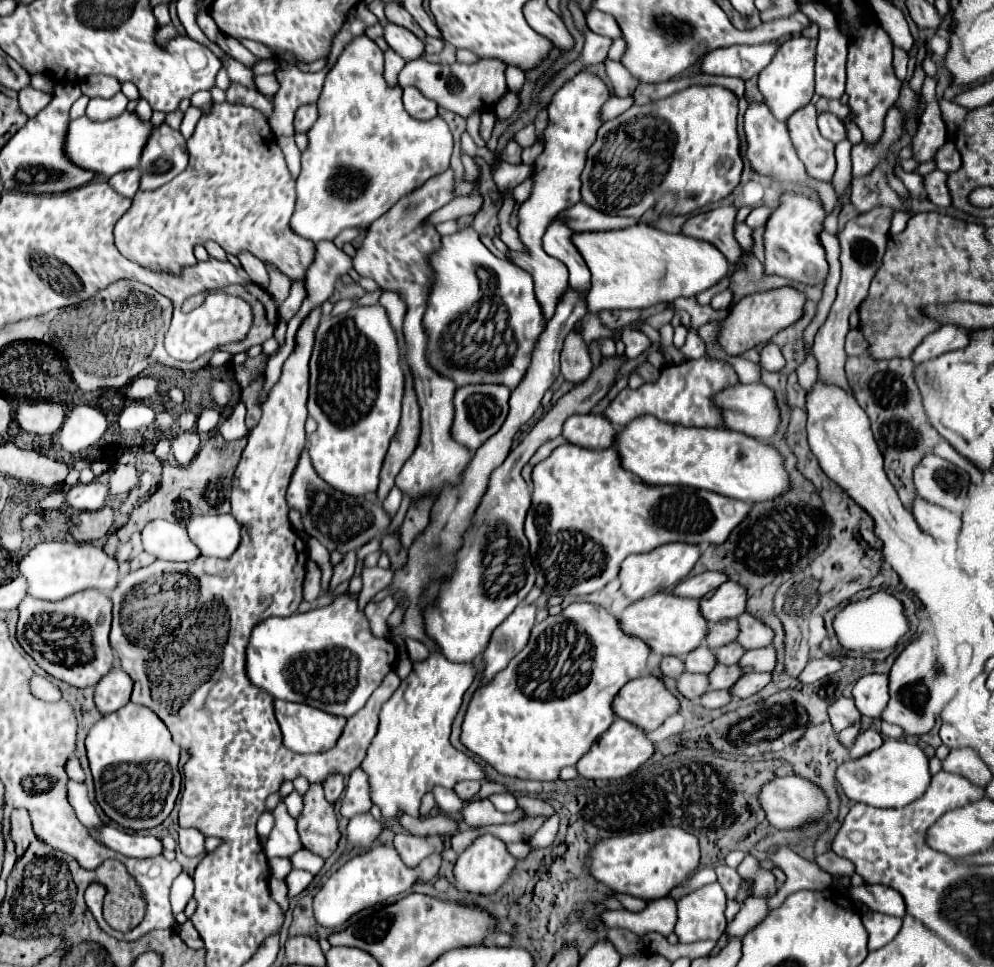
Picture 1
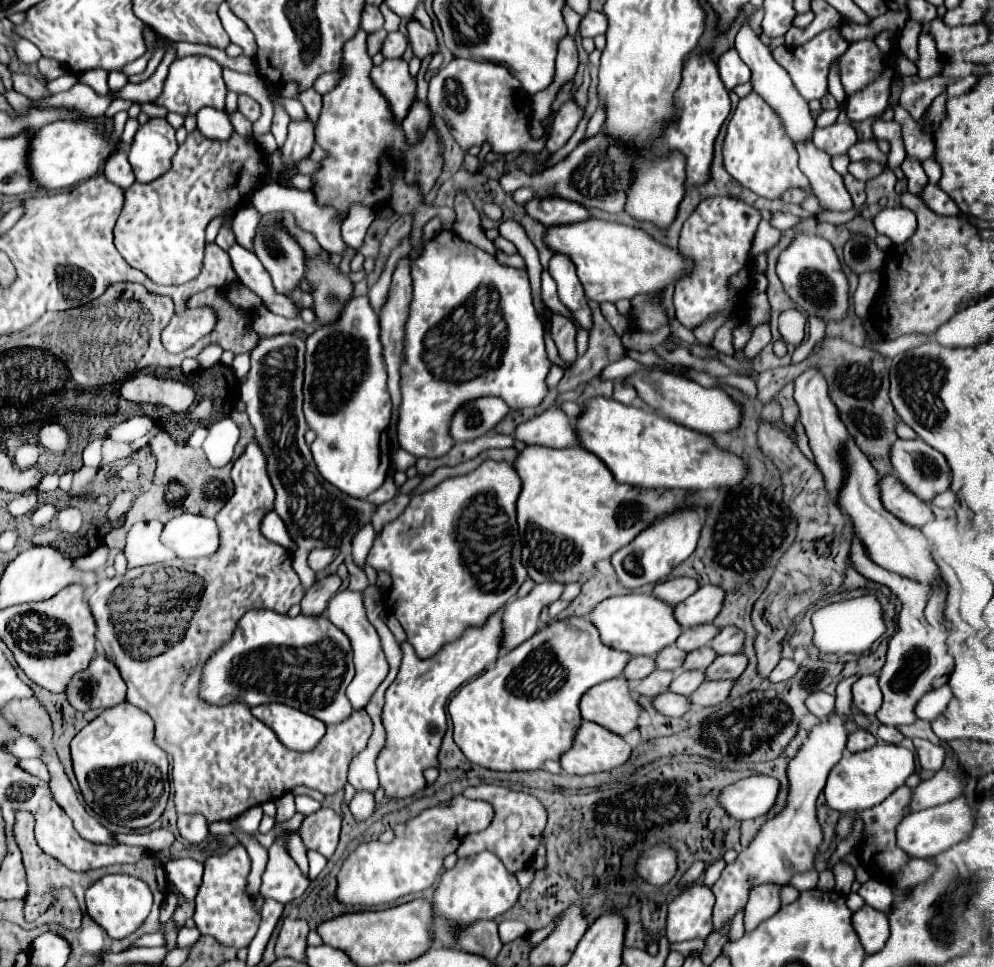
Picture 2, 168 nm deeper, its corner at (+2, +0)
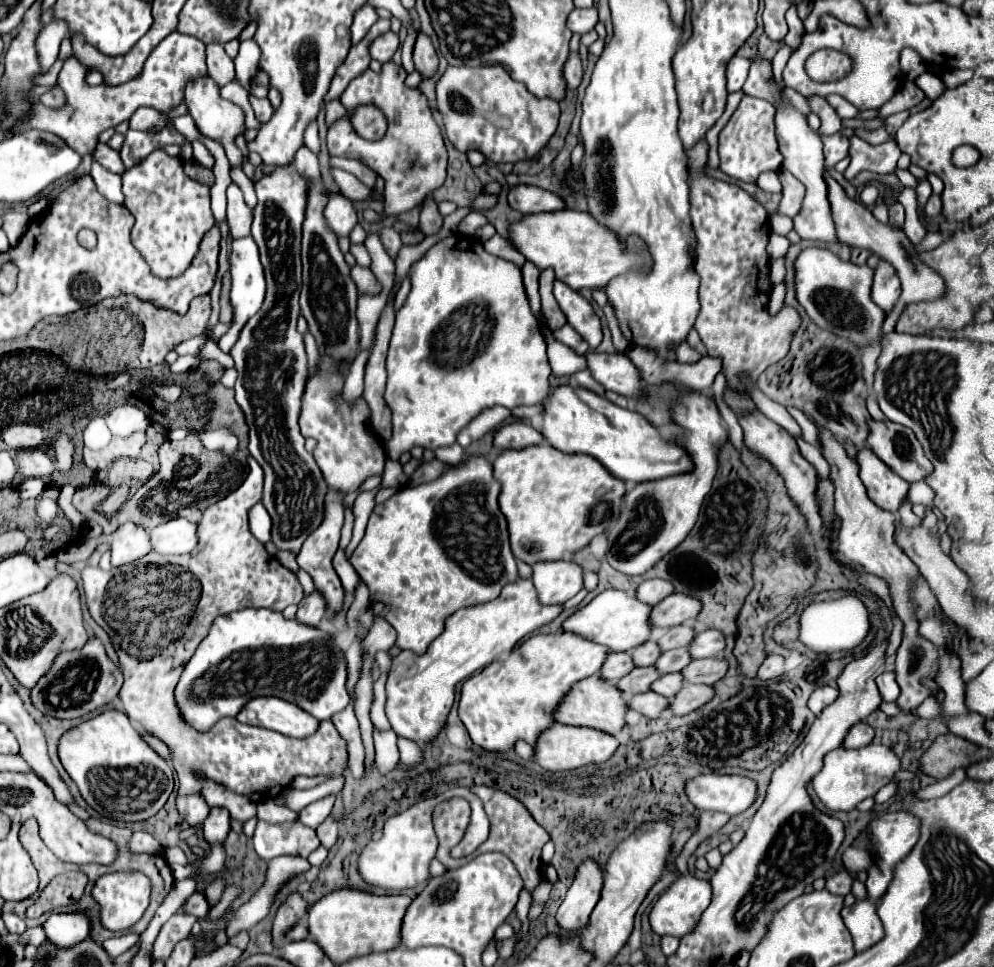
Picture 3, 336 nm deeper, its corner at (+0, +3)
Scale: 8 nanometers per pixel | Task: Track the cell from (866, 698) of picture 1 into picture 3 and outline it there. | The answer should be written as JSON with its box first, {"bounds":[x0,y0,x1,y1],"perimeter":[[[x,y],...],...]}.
{"bounds":[877,671,899,701],"perimeter":[[[885,671],[877,677],[877,687],[881,691],[883,701],[897,701],[899,697],[899,683],[895,683],[895,673]]]}

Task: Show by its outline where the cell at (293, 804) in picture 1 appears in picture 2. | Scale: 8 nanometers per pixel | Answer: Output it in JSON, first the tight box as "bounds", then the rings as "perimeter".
{"bounds":[259,832,309,902],"perimeter":[[[285,832],[275,844],[269,848],[269,862],[263,872],[263,884],[259,894],[263,898],[273,898],[279,902],[291,902],[299,898],[307,886],[309,880],[301,874],[297,864],[293,862],[289,850],[287,850],[287,836],[291,832]]]}

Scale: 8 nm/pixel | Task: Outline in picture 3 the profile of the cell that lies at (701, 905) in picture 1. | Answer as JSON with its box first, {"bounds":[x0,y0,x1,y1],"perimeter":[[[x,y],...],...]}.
{"bounds":[649,871,711,937],"perimeter":[[[683,871],[671,885],[669,889],[657,899],[657,903],[653,905],[651,913],[649,913],[649,923],[651,929],[657,935],[673,935],[673,937],[681,937],[687,935],[689,931],[693,931],[693,927],[699,921],[699,915],[707,909],[707,905],[711,903],[711,885],[705,879],[697,879],[695,875],[691,875],[689,871]]]}

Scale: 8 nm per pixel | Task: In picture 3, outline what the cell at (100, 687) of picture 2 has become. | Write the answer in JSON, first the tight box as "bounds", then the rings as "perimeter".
{"bounds":[29,637,123,719],"perimeter":[[[89,637],[81,649],[63,651],[55,657],[51,671],[39,679],[35,687],[29,689],[31,703],[45,717],[57,719],[77,719],[107,703],[111,703],[123,685],[121,669],[107,657],[101,639]]]}

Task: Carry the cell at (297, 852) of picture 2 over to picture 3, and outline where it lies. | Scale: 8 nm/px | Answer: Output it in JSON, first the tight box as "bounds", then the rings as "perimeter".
{"bounds":[251,819,319,861],"perimeter":[[[257,819],[257,827],[251,841],[257,855],[265,861],[271,861],[273,857],[279,855],[307,857],[313,849],[319,847],[317,833],[301,823],[279,827],[279,825],[269,825],[267,821],[261,819]]]}

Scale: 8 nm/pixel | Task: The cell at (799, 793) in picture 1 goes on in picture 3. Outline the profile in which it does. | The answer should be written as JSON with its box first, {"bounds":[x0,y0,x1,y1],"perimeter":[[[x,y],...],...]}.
{"bounds":[685,775,757,815],"perimeter":[[[697,775],[685,783],[687,799],[699,811],[723,811],[739,815],[751,807],[757,797],[757,787],[741,775]]]}

